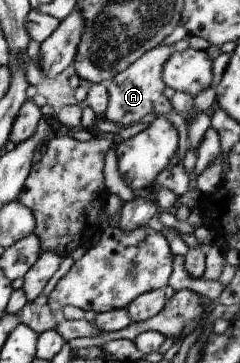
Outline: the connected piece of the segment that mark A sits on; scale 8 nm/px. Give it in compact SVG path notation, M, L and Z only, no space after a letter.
M158 44L134 60L130 66L116 74L112 79L102 82L101 84L106 88L108 94L107 108L102 118L117 126L129 127L148 118L168 114L172 110L172 104L162 93L165 85L160 78L160 72L162 72L162 66L172 52L171 46Z

